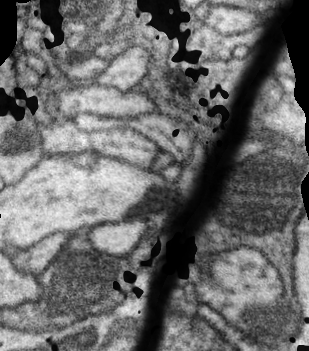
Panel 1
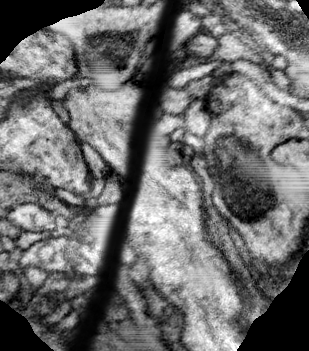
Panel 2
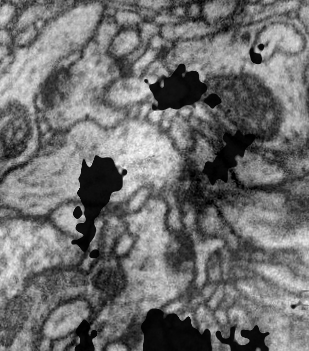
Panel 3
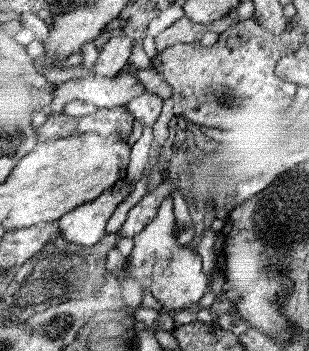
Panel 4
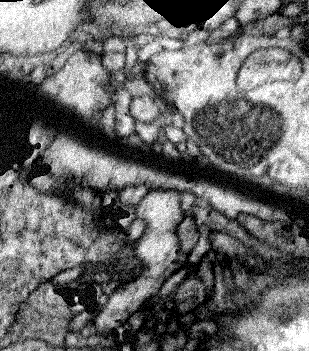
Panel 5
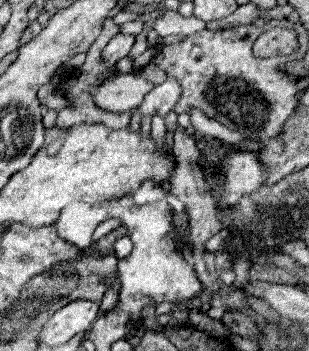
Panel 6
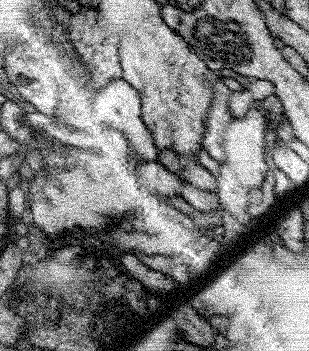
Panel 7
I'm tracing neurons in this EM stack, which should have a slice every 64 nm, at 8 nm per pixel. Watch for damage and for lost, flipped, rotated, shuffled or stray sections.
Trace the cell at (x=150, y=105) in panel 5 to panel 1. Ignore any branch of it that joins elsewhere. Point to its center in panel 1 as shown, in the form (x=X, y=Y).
(x=101, y=101)

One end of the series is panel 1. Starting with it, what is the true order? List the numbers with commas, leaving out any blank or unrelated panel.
1, 4, 7, 6, 3, 2, 5

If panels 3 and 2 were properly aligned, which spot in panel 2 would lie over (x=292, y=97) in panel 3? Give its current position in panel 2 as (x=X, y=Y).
(x=282, y=202)

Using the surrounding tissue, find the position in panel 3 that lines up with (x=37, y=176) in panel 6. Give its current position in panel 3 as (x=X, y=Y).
(x=31, y=174)

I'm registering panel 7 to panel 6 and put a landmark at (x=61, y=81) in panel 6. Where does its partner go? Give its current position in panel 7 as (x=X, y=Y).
(x=268, y=104)

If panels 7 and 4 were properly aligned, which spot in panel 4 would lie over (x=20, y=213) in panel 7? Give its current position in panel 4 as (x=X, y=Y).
(x=189, y=312)

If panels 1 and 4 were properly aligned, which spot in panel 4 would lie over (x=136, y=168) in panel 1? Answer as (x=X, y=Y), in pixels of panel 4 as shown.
(x=118, y=147)

